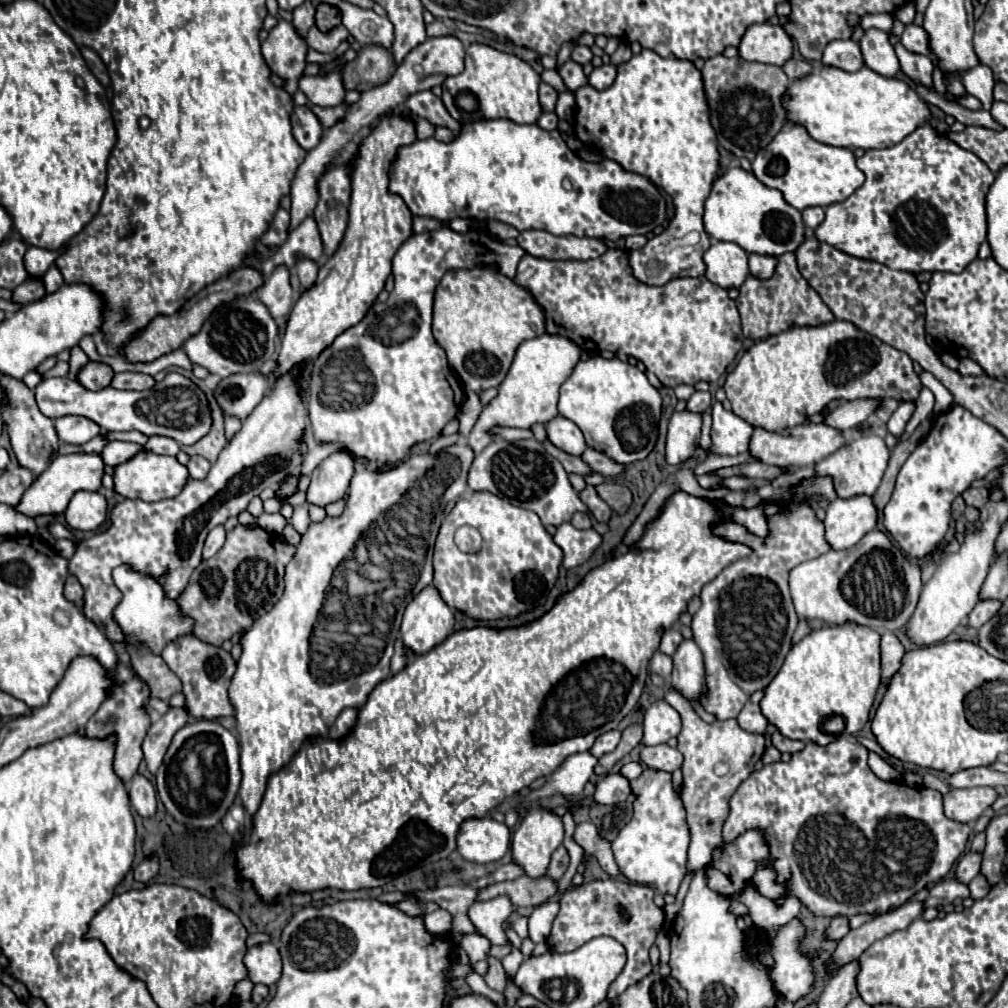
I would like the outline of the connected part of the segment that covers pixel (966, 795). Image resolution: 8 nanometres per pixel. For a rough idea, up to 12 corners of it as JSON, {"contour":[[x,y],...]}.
{"contour":[[992,787],[950,789],[944,815],[976,821],[998,793]]}

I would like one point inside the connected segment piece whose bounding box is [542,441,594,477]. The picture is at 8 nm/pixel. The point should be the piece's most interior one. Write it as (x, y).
(572, 464)

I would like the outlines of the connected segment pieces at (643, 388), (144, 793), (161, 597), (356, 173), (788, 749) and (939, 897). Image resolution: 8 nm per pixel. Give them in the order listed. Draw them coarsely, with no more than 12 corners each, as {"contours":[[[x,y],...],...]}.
{"contours":[[[620,359],[580,361],[558,411],[616,463],[656,445],[662,397]],[[138,773],[130,783],[128,797],[140,817],[156,813],[156,791]],[[112,571],[124,641],[160,655],[194,621],[156,577]],[[412,119],[360,141],[348,231],[292,307],[276,375],[356,325],[414,233],[388,191]],[[782,733],[772,735],[772,743],[780,753],[798,753],[804,741],[788,739]],[[954,877],[938,881],[924,899],[926,907],[948,905],[970,897]]]}

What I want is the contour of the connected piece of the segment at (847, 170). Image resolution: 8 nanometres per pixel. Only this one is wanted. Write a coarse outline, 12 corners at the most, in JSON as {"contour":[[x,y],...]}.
{"contour":[[800,125],[778,131],[752,173],[800,211],[864,183],[850,149]]}

